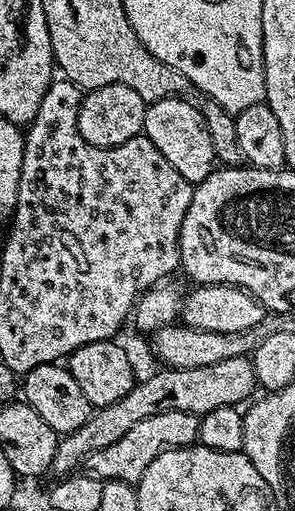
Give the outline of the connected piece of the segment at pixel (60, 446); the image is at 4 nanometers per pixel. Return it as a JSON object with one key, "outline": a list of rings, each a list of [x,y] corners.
{"outline":[[[248,356],[221,360],[218,364],[206,364],[198,368],[160,368],[157,371],[149,378],[141,377],[130,388],[130,392],[122,396],[122,400],[114,400],[114,404],[93,409],[82,428],[74,428],[74,432],[63,435],[56,443],[51,473],[67,476],[79,471],[90,452],[98,452],[114,444],[114,440],[122,440],[122,436],[130,432],[134,424],[147,420],[149,416],[158,416],[158,412],[190,412],[199,416],[219,406],[239,407],[240,402],[247,403],[253,397],[252,386],[257,385],[256,376],[252,373],[252,359]]]}

